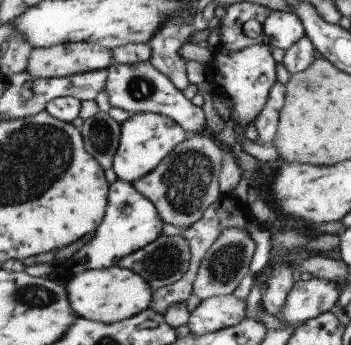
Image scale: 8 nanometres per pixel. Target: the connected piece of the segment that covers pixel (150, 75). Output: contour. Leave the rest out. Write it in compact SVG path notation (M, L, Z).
M151 60L134 64L115 62L107 69L108 82L106 90L109 103L114 107L132 111L135 114L157 112L166 115L181 124L189 134L207 133L207 119L203 107L191 103L172 81L162 71L151 63Z

